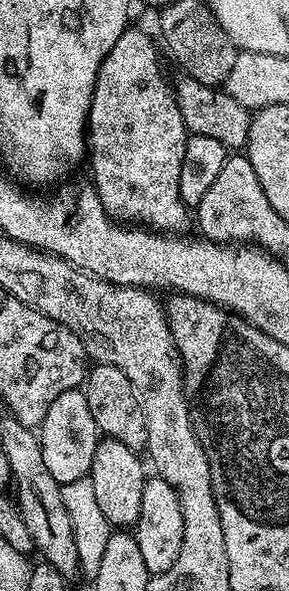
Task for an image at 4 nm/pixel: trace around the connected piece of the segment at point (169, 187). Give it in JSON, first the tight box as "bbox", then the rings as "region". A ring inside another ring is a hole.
{"bbox":[87,28,191,235],"region":[[[126,28],[115,47],[107,51],[107,59],[103,59],[95,79],[87,126],[87,165],[89,161],[93,172],[91,185],[99,195],[99,203],[103,203],[105,214],[113,220],[136,223],[158,233],[181,235],[191,225],[190,206],[183,204],[179,195],[179,171],[190,134],[183,123],[174,86],[161,70],[158,42],[153,42],[143,30],[133,28]]]}

